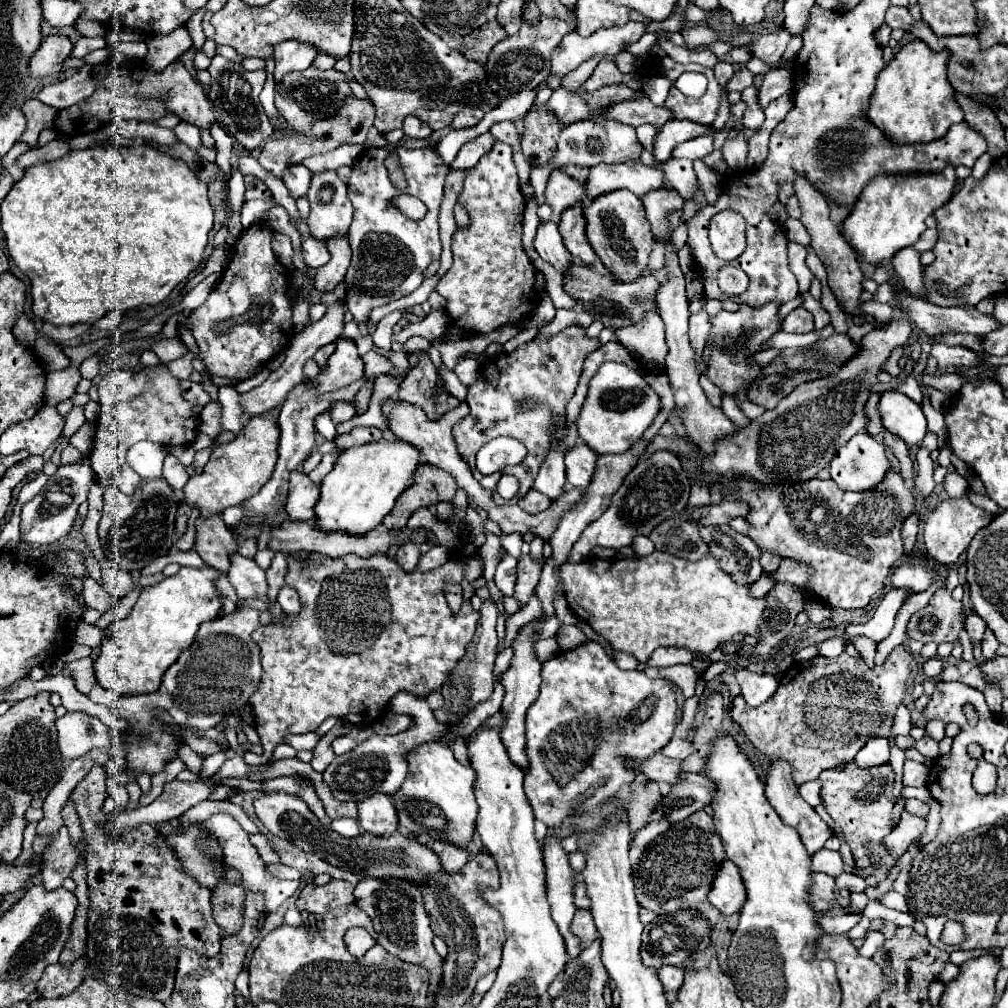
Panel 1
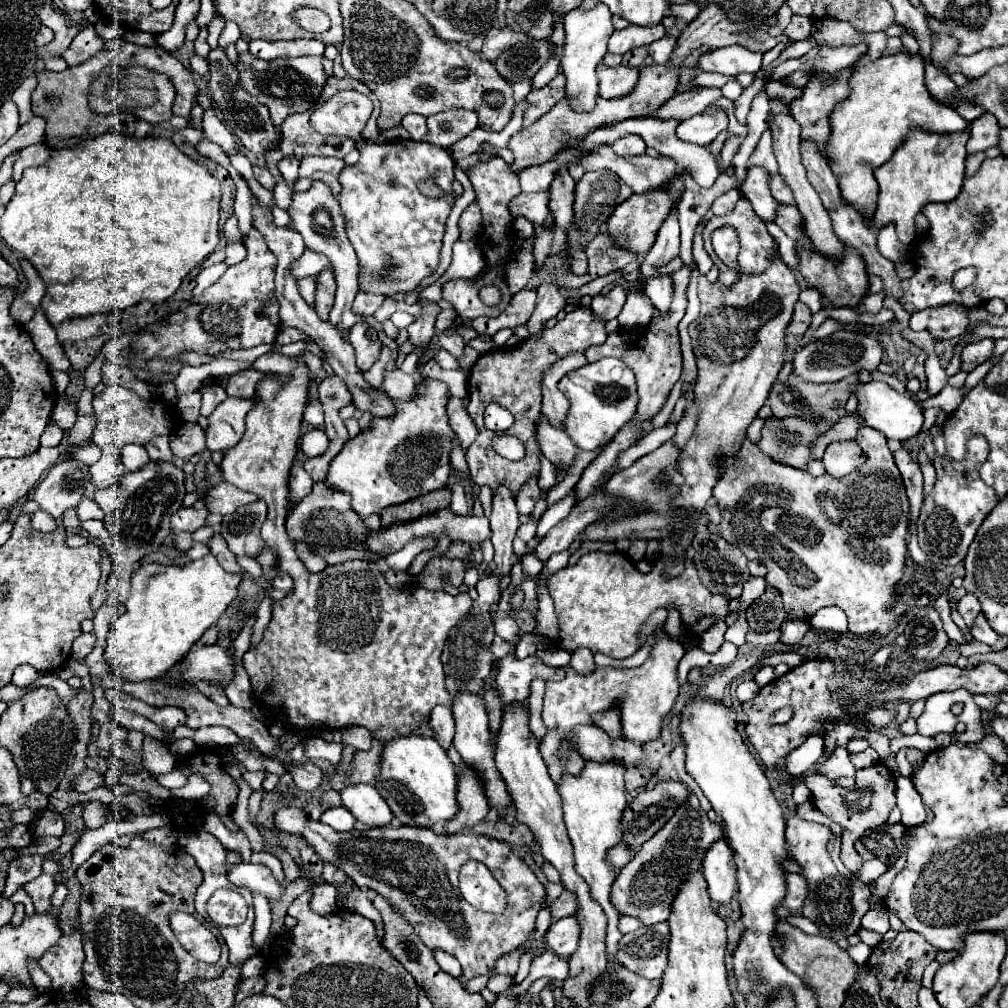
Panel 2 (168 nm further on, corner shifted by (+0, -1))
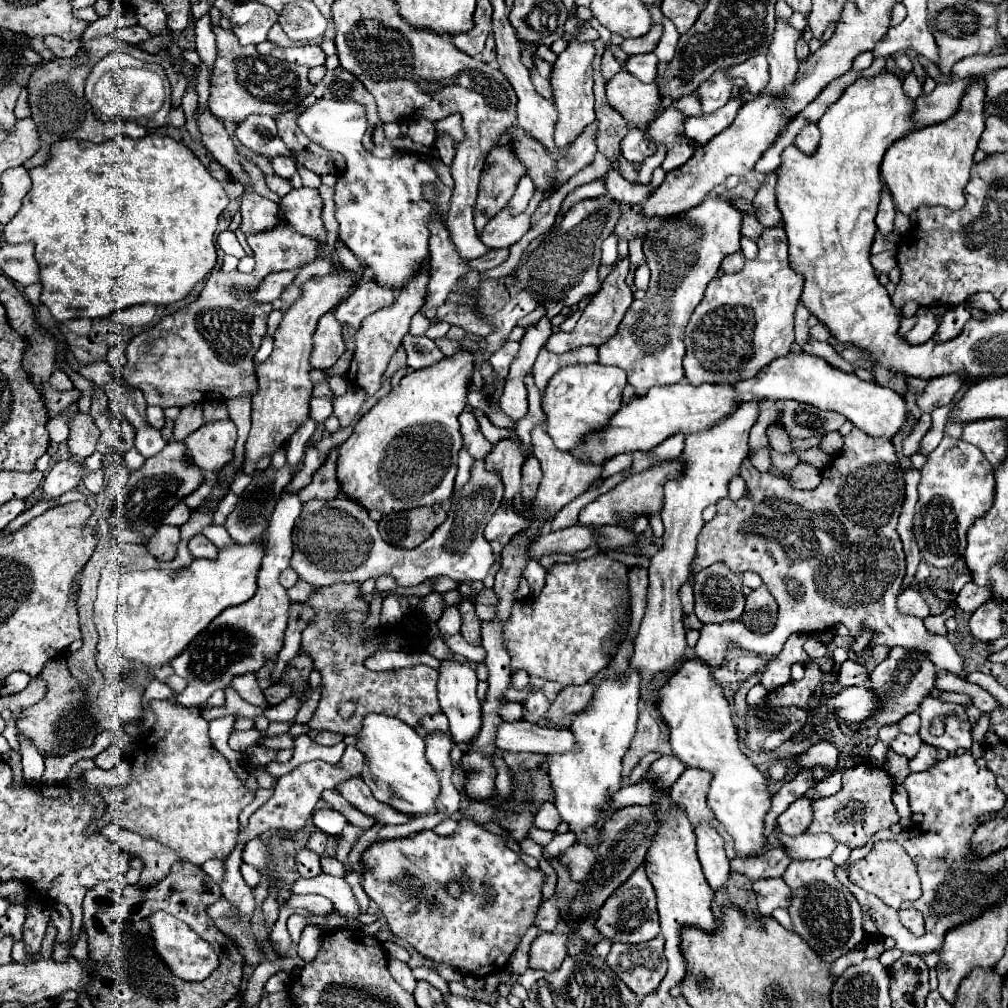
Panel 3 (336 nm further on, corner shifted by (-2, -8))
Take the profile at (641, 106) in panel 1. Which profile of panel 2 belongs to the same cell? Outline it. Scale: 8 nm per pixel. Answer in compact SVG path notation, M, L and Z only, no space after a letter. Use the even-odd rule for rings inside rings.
M699 88L687 94L675 94L673 98L669 98L661 108L657 108L657 112L653 112L653 118L661 118L661 120L687 120L695 114L703 114L705 108L713 102L717 102L721 98L721 90L719 88Z

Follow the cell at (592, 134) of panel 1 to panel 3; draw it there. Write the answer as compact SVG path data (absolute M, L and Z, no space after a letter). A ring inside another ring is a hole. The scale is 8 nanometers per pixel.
M629 129L621 141L621 153L631 163L643 163L649 155L655 153L655 143L647 139L643 129Z

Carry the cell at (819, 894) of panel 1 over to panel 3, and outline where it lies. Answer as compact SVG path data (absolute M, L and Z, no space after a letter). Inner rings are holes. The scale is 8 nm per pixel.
M759 879L753 883L753 891L761 915L771 915L777 907L787 909L791 903L791 889L783 883L783 879Z

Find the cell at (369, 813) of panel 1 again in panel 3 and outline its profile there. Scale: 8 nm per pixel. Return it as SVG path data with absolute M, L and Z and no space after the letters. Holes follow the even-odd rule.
M361 777L355 779L345 779L343 783L339 783L337 791L359 811L363 811L365 815L375 817L379 823L389 823L389 825L401 825L401 823L409 823L411 819L407 819L407 815L399 815L399 811L391 811L391 807L387 807L385 803L379 803L373 795L371 789L363 783Z

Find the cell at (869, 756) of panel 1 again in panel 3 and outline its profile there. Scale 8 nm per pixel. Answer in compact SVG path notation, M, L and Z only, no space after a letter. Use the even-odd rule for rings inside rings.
M801 769L797 777L789 779L789 781L777 791L777 795L773 797L773 807L771 807L771 811L767 813L767 819L765 819L765 837L769 837L771 831L775 829L777 817L779 817L793 801L797 801L807 789L811 789L813 785L815 785L815 781L809 777L809 771L807 771L807 769Z

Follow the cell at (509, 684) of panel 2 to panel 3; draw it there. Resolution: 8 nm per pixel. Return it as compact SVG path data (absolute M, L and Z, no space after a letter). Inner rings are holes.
M535 691L529 693L527 703L525 703L525 711L529 713L529 721L533 719L533 723L537 723L547 713L547 709L549 709L549 701L541 691L539 693L535 693Z

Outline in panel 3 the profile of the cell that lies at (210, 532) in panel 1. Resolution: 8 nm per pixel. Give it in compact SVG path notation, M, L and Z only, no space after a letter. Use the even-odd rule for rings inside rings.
M161 525L159 531L155 531L155 535L149 539L147 549L159 561L171 561L177 553L177 543L179 543L179 527Z

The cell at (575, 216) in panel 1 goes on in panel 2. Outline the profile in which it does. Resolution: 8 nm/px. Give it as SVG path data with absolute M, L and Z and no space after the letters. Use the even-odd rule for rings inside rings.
M563 166L553 184L549 186L551 190L551 200L549 200L549 210L555 216L555 226L559 226L565 234L571 228L573 222L573 200L575 200L575 180L569 176L567 168Z

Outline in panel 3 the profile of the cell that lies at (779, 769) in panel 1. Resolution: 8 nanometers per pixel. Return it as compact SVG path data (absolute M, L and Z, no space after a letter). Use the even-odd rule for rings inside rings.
M793 861L783 873L783 881L791 887L789 915L793 921L793 931L827 963L833 963L863 939L861 907L847 887L835 879L833 869L835 863Z

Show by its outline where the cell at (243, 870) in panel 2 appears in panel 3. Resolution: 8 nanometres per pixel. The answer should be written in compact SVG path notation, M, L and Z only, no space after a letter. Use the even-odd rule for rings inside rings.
M243 863L241 865L241 875L243 875L243 879L245 879L245 883L253 889L257 883L259 883L259 879L261 879L261 875L259 875L259 871L255 869L255 867L251 867L251 865L247 865L247 863Z

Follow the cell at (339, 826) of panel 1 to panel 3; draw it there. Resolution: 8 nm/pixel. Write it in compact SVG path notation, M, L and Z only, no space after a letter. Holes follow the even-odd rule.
M323 809L315 811L313 823L327 835L341 835L341 829L347 825L347 819L335 809Z

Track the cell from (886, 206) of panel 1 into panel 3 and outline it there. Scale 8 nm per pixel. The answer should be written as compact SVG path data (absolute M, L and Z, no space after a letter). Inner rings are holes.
M981 79L971 81L959 111L953 119L913 131L895 141L881 163L881 177L889 187L899 211L909 215L919 205L943 205L947 209L961 209L965 205L963 189L969 183L969 171L973 165L973 153L985 127L985 85Z

